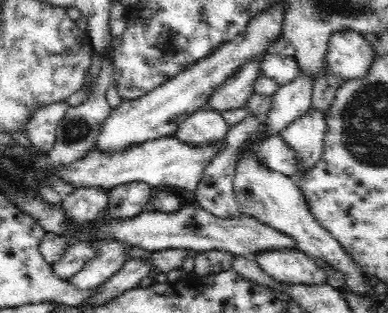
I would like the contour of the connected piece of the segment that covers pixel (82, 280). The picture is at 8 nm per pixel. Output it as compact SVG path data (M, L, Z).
M116 240L96 242L97 256L88 262L84 269L68 277L66 282L80 290L96 289L106 283L114 273L124 265L126 251L132 249L130 244L120 244Z

